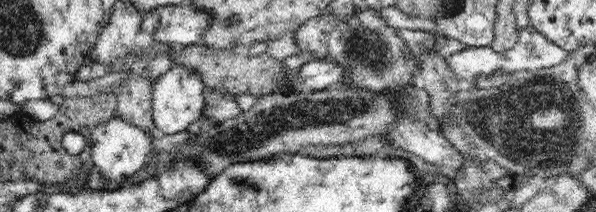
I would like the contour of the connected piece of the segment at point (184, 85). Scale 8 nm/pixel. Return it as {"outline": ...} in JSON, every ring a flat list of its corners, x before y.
{"outline":[[183,63,173,64,168,71,153,83,152,108,155,126,164,134,184,131,198,121,205,107,205,81,195,67]]}

